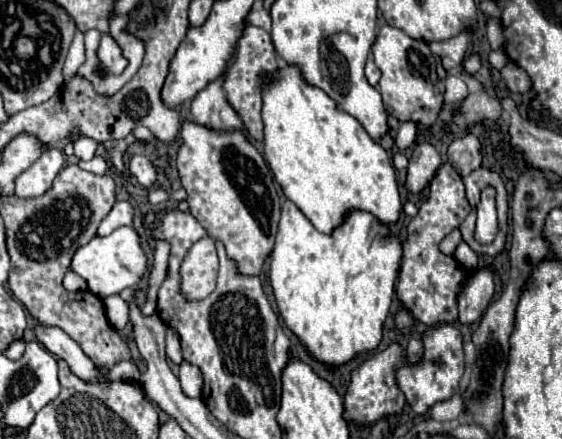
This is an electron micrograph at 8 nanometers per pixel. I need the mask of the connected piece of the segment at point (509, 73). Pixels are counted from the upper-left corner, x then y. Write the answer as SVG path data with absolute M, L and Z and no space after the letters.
M507 58L507 64L501 68L501 80L509 88L509 92L529 92L531 90L531 80L525 74L525 70L521 70L521 66L517 66L509 58Z

